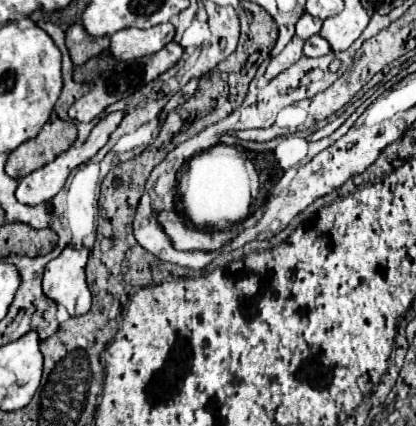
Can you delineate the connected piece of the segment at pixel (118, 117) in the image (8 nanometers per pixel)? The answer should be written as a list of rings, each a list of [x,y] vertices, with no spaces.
[[[116,111],[116,113],[110,113],[110,115],[102,117],[102,119],[98,121],[98,125],[92,129],[92,133],[90,133],[90,137],[88,137],[86,143],[76,143],[76,145],[72,145],[68,151],[64,151],[62,155],[58,155],[52,163],[40,167],[40,169],[36,169],[36,171],[32,171],[32,173],[26,175],[26,177],[22,177],[22,179],[18,181],[16,199],[18,199],[20,203],[24,203],[24,205],[40,205],[40,203],[52,199],[52,197],[64,187],[64,183],[66,183],[70,171],[72,171],[74,167],[78,167],[80,163],[86,163],[86,161],[88,161],[92,155],[96,155],[96,151],[108,141],[110,133],[118,127],[118,123],[122,121],[122,117],[124,117],[124,111]]]

